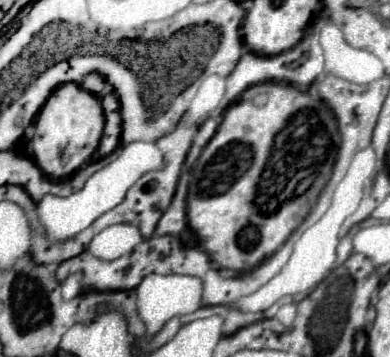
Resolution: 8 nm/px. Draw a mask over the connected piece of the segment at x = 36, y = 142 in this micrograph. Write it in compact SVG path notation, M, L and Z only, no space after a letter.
M66 83L58 87L52 97L42 107L36 119L36 133L30 141L34 163L44 171L44 175L60 181L62 177L70 177L80 167L88 163L92 153L96 151L104 129L104 113L96 95L82 91L74 83Z

